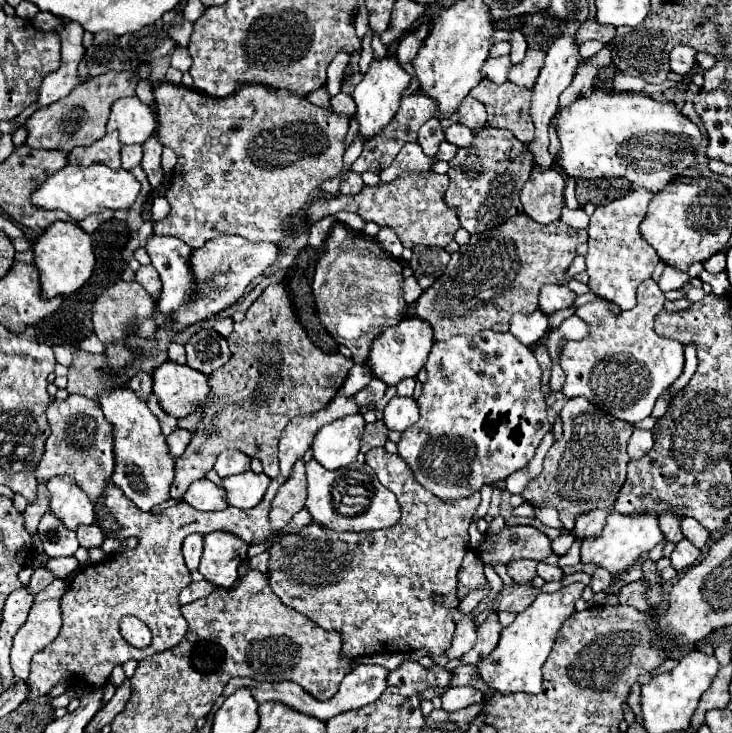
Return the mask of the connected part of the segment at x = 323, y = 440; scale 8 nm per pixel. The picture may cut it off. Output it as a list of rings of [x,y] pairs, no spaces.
[[[360,413],[322,425],[312,441],[312,459],[330,471],[348,467],[360,453],[362,433],[364,419]]]

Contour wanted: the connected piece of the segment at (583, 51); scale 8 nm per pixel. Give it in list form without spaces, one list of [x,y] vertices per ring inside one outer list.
[[[586,41],[586,43],[580,45],[580,55],[582,55],[584,59],[594,57],[602,47],[604,47],[604,43],[600,43],[600,41]]]

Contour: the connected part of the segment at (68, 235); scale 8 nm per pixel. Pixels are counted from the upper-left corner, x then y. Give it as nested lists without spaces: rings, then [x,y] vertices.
[[[56,221],[34,241],[34,265],[40,271],[40,295],[52,299],[58,295],[70,295],[78,291],[92,275],[96,257],[92,251],[92,237],[84,233],[76,223]]]

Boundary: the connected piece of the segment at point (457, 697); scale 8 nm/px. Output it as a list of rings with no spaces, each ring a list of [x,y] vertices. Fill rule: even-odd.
[[[464,685],[464,687],[448,687],[440,699],[442,699],[444,711],[458,711],[458,709],[464,709],[468,705],[482,703],[482,697],[484,695],[478,689]]]

